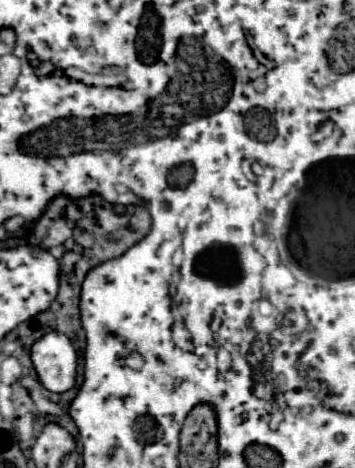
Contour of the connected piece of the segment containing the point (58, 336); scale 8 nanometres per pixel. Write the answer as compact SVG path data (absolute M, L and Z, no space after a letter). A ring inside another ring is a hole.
M58 330L44 334L32 344L30 358L44 388L62 393L74 386L78 356L66 334Z

